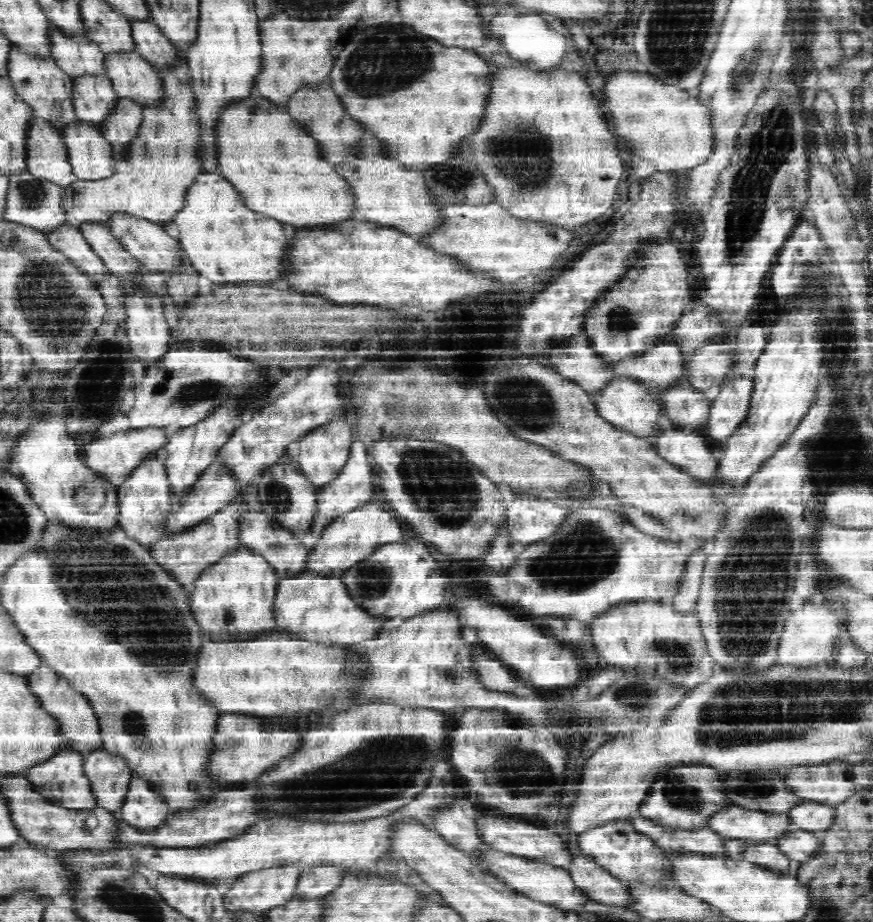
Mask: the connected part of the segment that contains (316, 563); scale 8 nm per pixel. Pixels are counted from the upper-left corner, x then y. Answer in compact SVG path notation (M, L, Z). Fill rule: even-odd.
M379 493L343 515L337 516L322 530L321 537L308 558L308 570L312 573L334 575L348 570L364 560L376 548L404 538L404 526L396 509L389 508Z

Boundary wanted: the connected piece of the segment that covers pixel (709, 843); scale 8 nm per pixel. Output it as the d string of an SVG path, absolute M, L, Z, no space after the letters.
M636 818L632 822L638 831L652 836L668 852L694 855L723 855L727 852L728 838L712 827L695 831L665 831L652 826L652 822L644 818Z

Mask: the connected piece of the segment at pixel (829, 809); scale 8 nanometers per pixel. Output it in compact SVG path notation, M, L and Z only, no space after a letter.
M806 801L794 808L789 816L794 822L794 830L830 830L838 821L837 808L822 802Z

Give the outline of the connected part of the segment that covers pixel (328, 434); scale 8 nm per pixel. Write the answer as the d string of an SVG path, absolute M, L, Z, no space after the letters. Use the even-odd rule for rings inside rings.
M336 420L334 423L324 424L322 427L316 428L315 431L310 432L303 440L299 441L300 453L297 459L299 470L306 475L308 480L319 487L331 483L348 462L354 436L355 428L353 422L349 420Z

